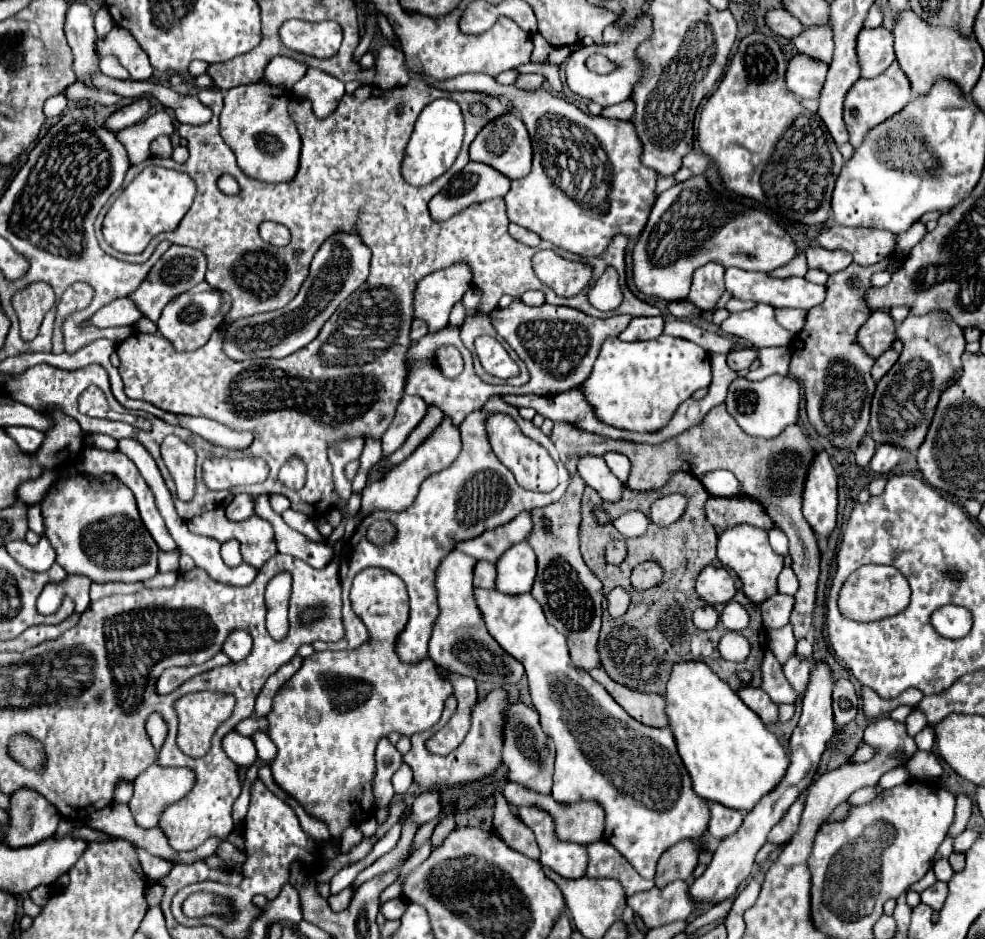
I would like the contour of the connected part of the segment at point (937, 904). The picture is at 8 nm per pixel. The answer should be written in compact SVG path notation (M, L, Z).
M936 881L932 887L928 887L926 891L920 893L922 895L922 903L926 903L928 907L932 907L934 911L940 911L944 901L946 901L946 895L948 895L948 883L942 883L942 881Z

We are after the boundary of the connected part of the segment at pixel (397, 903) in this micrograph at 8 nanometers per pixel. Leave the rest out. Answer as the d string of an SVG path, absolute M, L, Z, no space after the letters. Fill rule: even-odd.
M402 897L390 899L390 901L386 901L386 903L380 907L380 911L384 913L386 919L400 919L402 913L404 913L404 909L406 909L406 901L404 901Z

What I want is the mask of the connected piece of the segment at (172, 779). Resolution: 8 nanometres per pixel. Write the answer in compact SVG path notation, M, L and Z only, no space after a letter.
M152 765L140 774L140 777L133 783L133 796L130 801L130 811L132 811L132 817L136 821L136 825L144 827L144 829L150 829L150 827L156 827L158 823L158 817L160 817L160 811L170 805L170 803L176 803L178 799L182 799L194 786L196 777L194 772L188 767L158 767L158 765Z

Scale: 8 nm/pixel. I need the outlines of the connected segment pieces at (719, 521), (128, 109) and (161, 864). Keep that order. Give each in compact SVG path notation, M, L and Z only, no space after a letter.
M712 497L706 503L706 515L718 533L734 525L742 525L742 523L760 527L764 531L772 529L772 521L762 509L762 505L748 497L734 497L734 499L724 499L724 497L714 499Z
M146 99L136 101L132 105L126 105L122 109L118 109L114 115L110 115L110 119L106 121L106 127L110 131L118 132L126 127L130 127L138 121L142 121L150 110L150 103Z
M134 845L134 849L136 849L136 855L140 859L142 871L146 873L148 879L158 879L158 877L166 875L166 871L172 869L172 863L170 861L166 861L162 857L154 857L154 855L150 855L148 851L144 851L142 847L136 847L136 845Z

